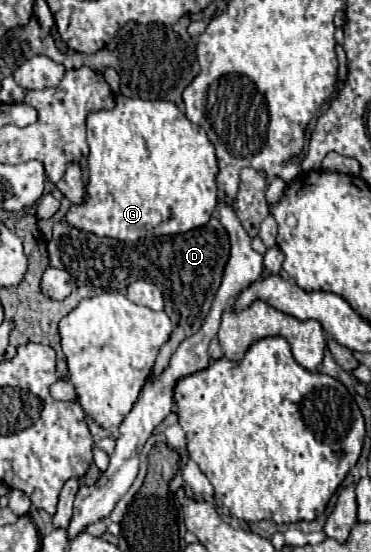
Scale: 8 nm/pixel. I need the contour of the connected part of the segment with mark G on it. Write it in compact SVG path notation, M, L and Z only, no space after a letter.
M118 97L112 111L96 111L88 117L88 145L90 145L90 181L88 199L82 205L72 205L66 219L72 227L94 233L98 237L112 237L120 241L136 241L148 235L176 235L210 221L216 209L216 155L206 131L192 123L170 101L146 101Z

